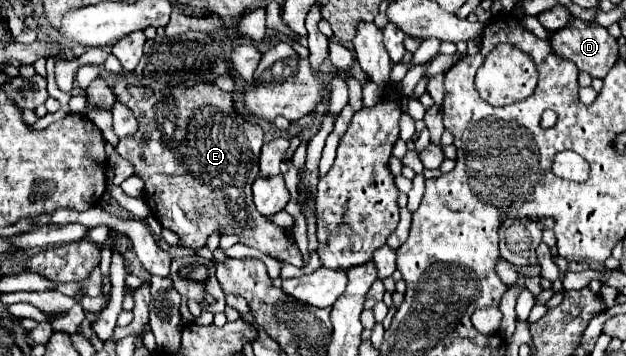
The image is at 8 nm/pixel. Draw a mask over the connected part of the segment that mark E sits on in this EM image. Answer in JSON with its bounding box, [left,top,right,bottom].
[111,81,303,267]

